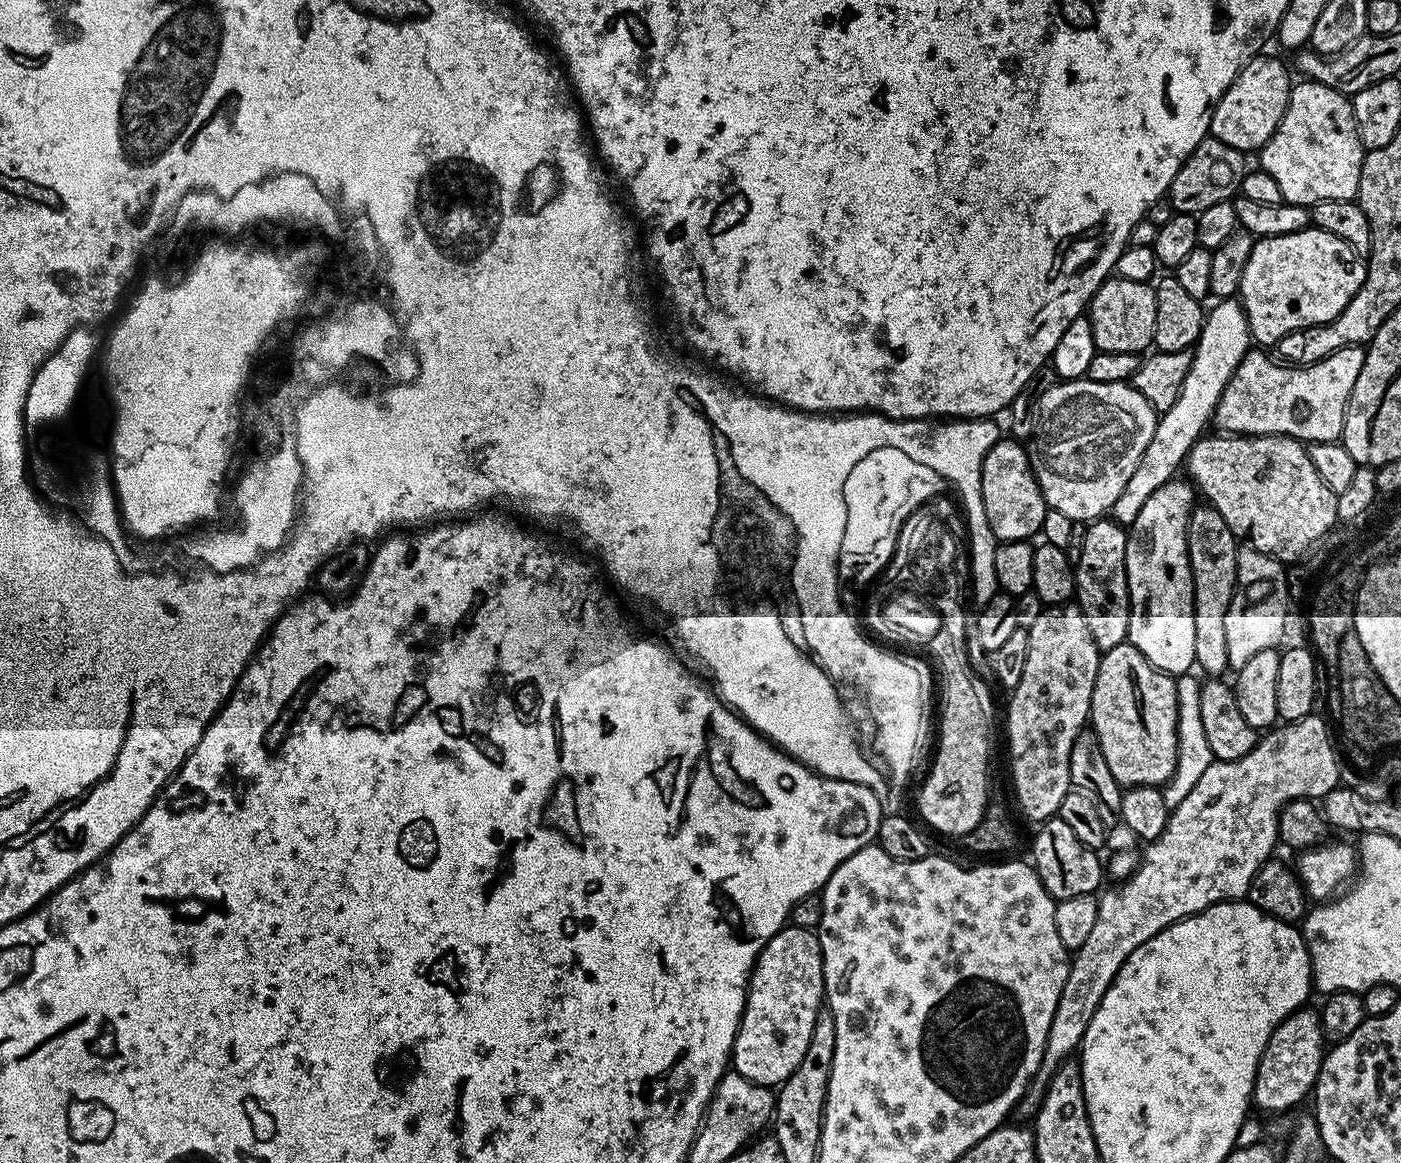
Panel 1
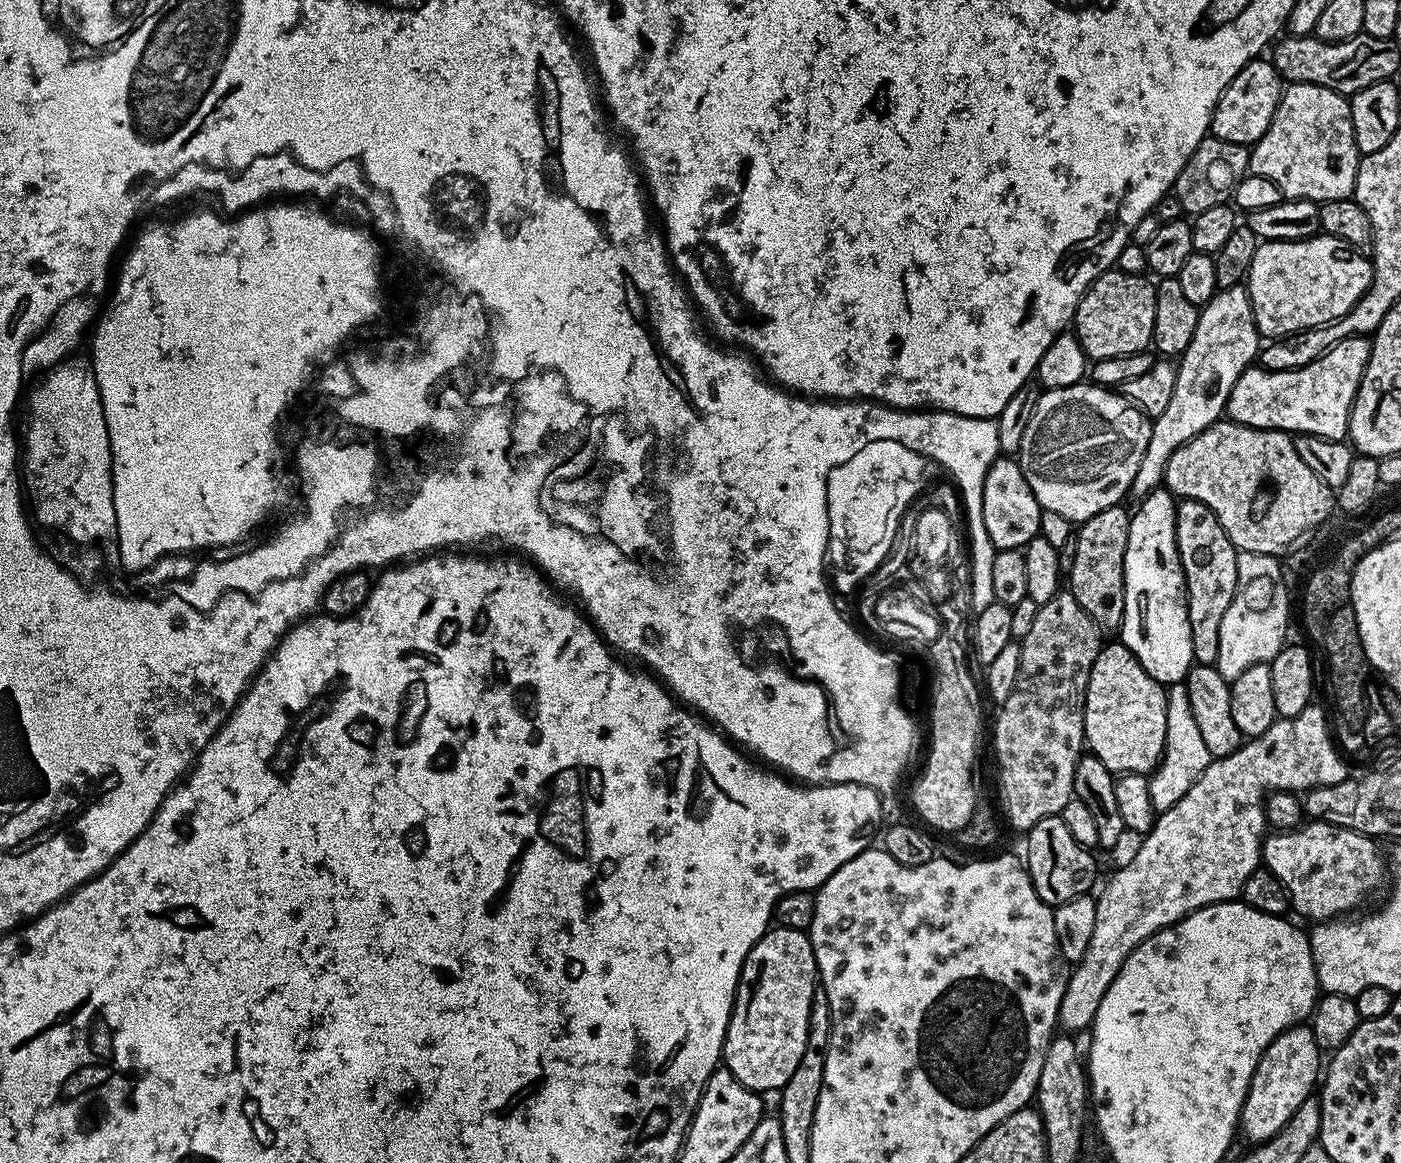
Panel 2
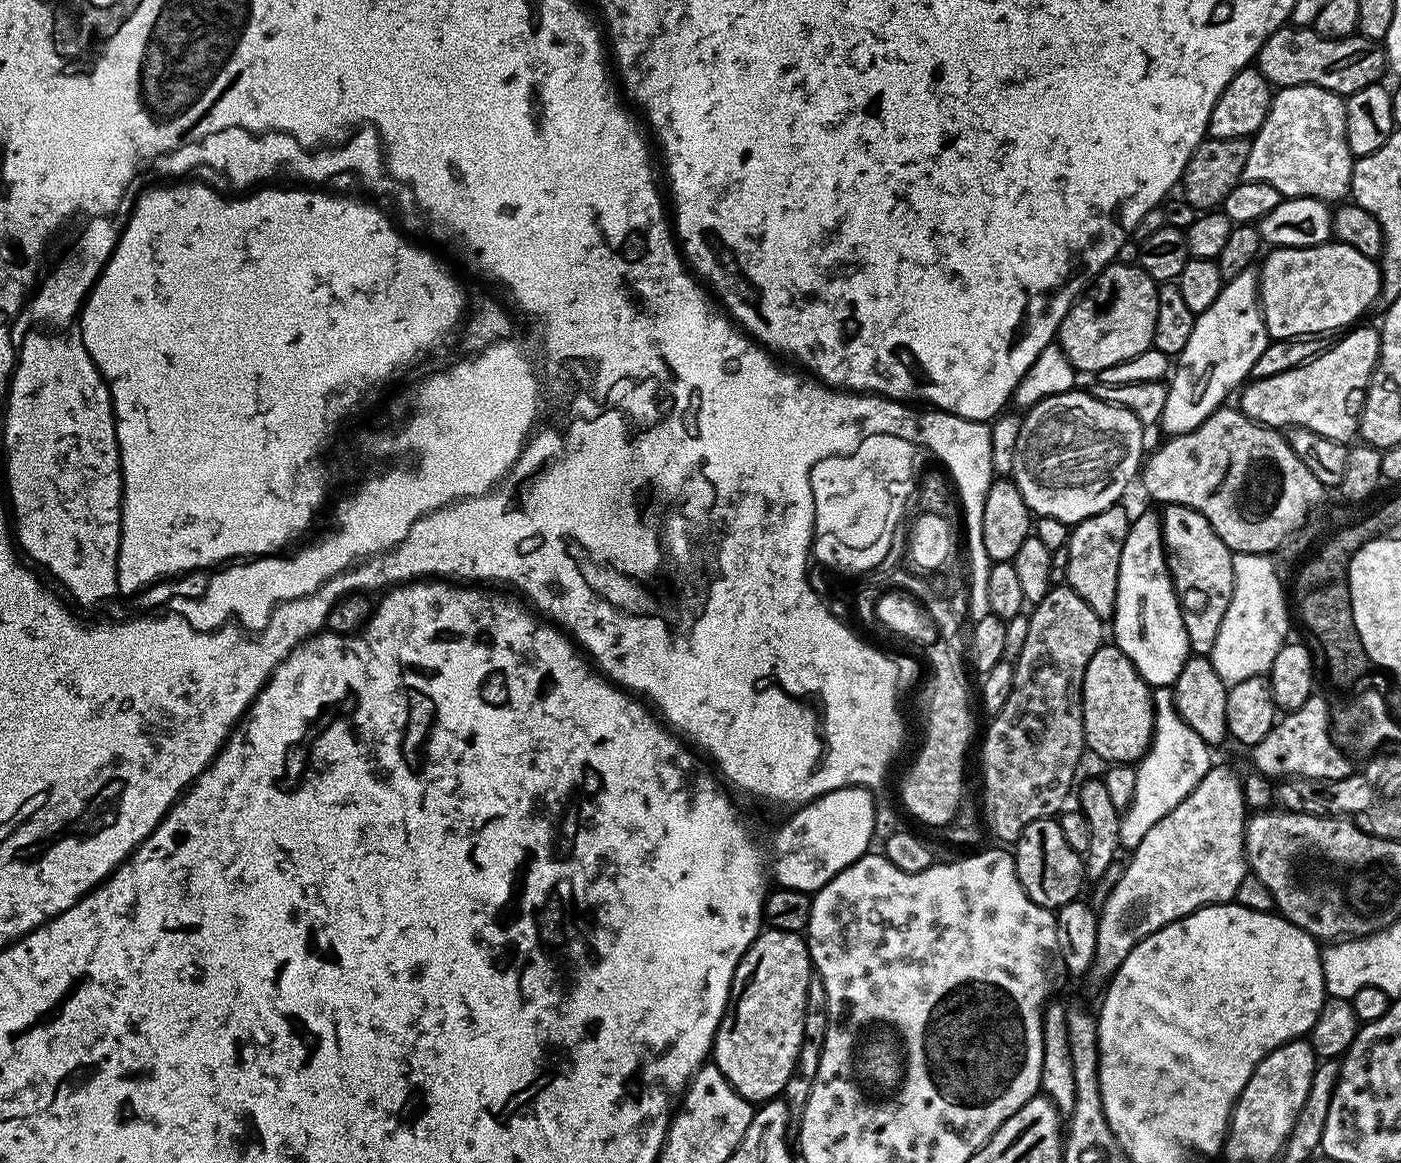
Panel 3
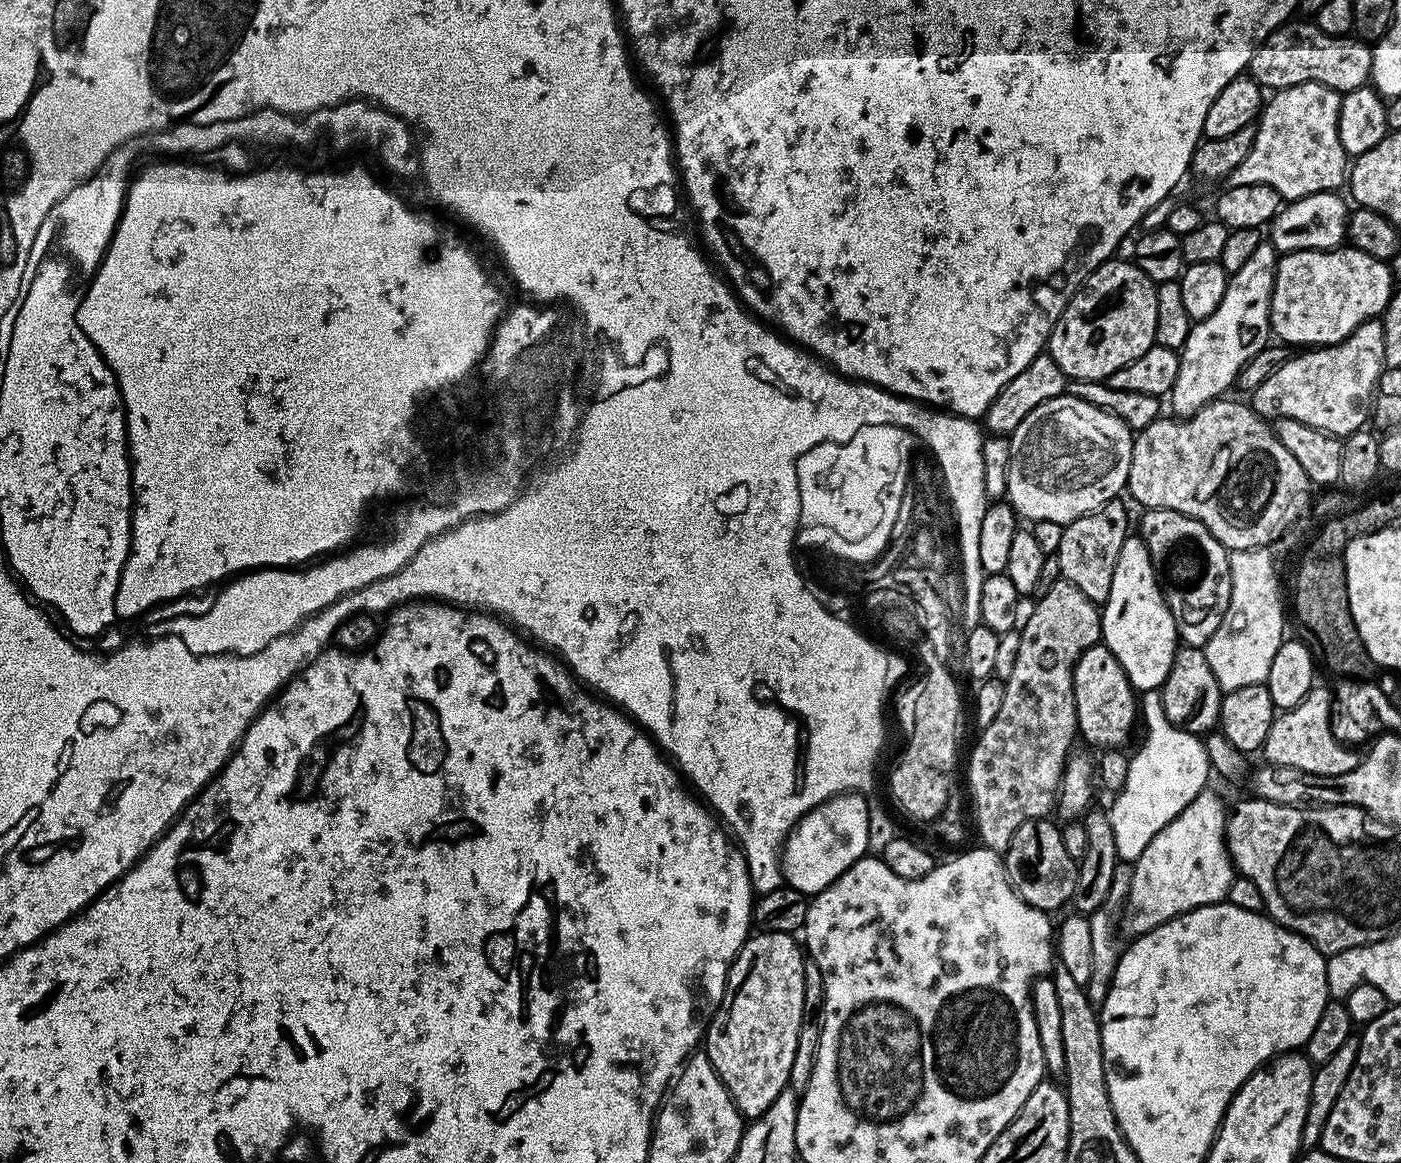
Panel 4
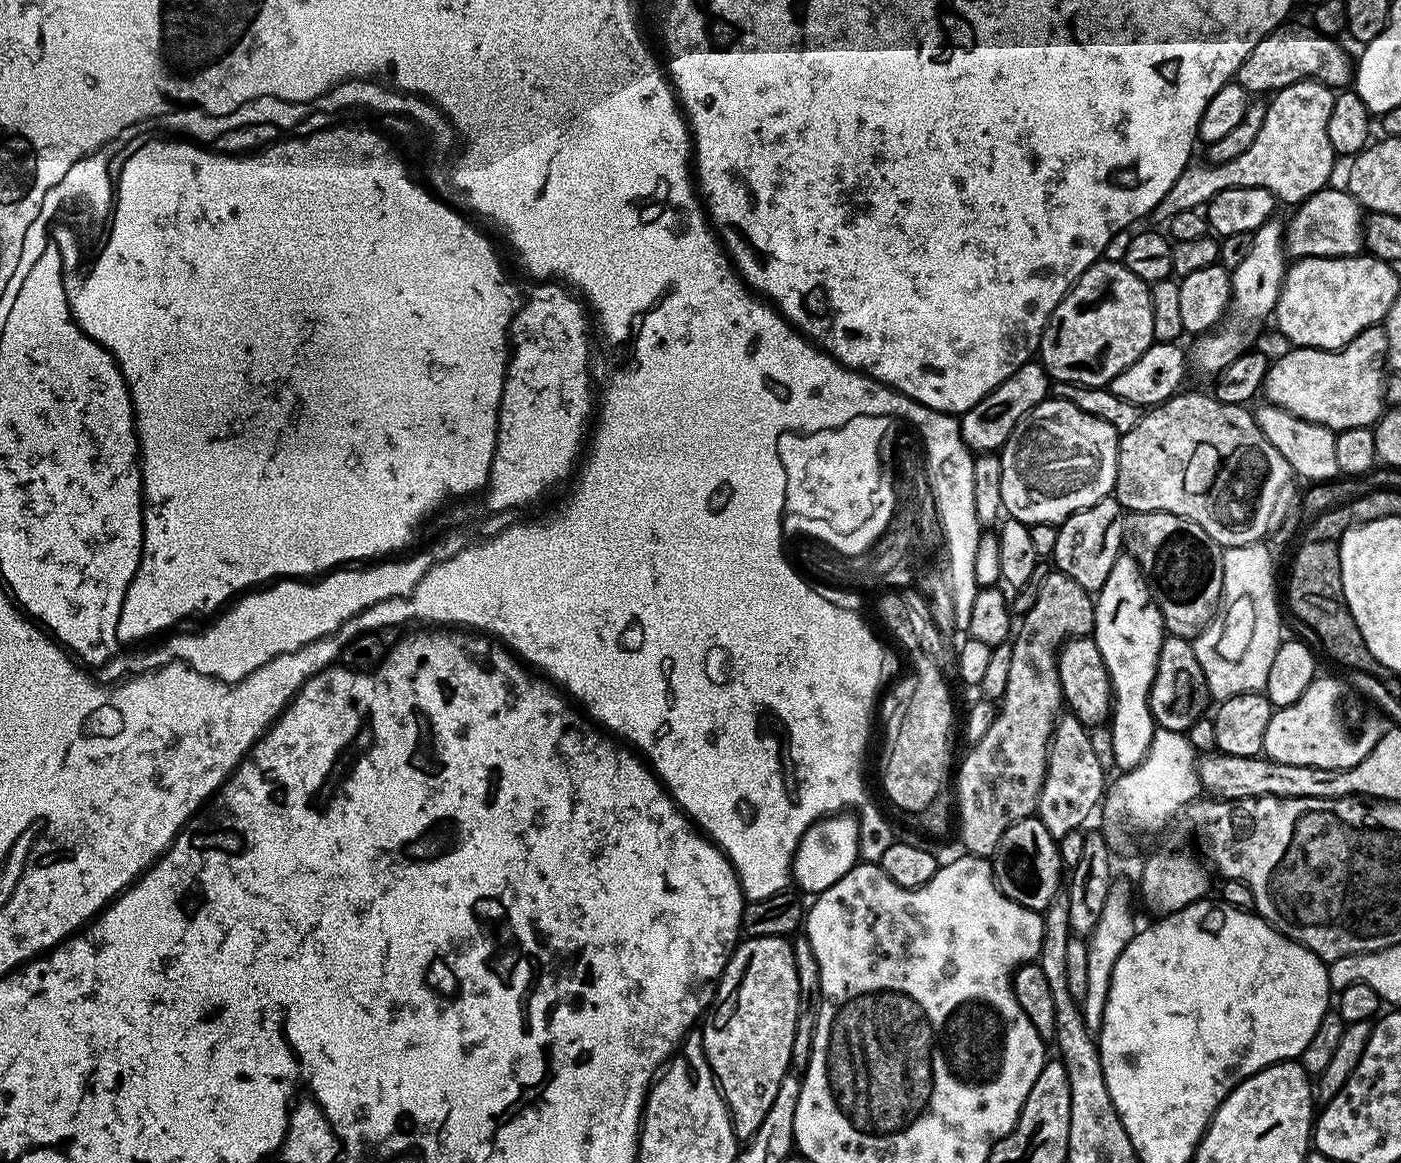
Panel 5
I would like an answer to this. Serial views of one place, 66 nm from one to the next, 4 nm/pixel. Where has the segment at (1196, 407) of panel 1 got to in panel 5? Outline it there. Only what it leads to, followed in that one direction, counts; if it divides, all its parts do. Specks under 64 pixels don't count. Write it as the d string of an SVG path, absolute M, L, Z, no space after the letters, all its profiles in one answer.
M1279 219L1267 220L1256 232L1252 233L1254 246L1250 255L1242 263L1231 269L1232 303L1231 311L1225 315L1222 323L1215 330L1201 335L1200 340L1190 348L1190 356L1204 372L1215 374L1221 372L1234 358L1243 352L1253 351L1256 335L1264 328L1264 316L1271 317L1276 310L1276 303L1282 290L1286 271L1286 253L1284 251L1285 225Z

